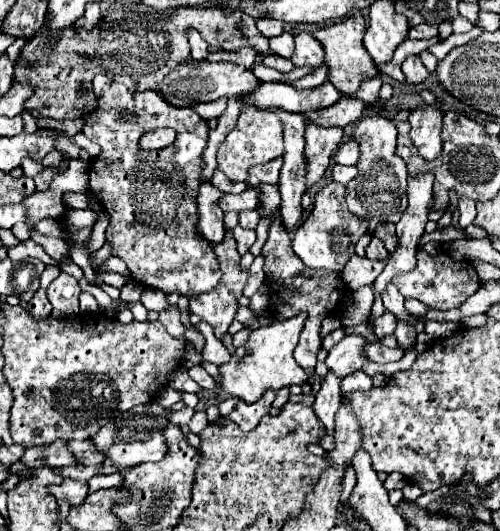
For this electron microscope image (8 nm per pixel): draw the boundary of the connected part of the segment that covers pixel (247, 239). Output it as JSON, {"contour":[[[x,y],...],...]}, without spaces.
{"contour":[[[234,226],[232,228],[232,234],[234,234],[234,240],[236,240],[236,244],[238,244],[238,252],[240,252],[240,256],[244,256],[246,252],[248,252],[248,248],[254,244],[254,240],[256,240],[256,232],[254,230],[244,230],[244,228],[240,228],[240,226]]]}

